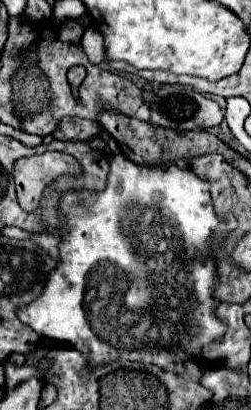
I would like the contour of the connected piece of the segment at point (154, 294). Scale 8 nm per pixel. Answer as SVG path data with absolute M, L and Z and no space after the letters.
M116 154L110 160L110 174L108 174L106 190L102 190L98 194L66 192L66 194L62 194L60 212L62 212L62 216L66 220L66 226L68 226L66 230L62 230L64 240L60 242L60 264L48 276L48 286L44 288L40 298L30 302L26 308L18 310L20 320L24 324L32 326L40 336L48 336L48 338L54 338L54 340L68 342L68 344L76 346L78 350L86 352L86 356L88 356L88 346L90 346L90 360L88 360L90 364L102 364L102 362L110 362L110 360L120 358L120 360L152 362L152 364L158 364L160 368L166 368L166 370L172 364L180 364L184 360L198 360L202 356L200 350L202 350L204 344L214 342L216 338L222 338L226 326L214 316L214 308L218 306L218 300L212 298L212 290L216 286L216 264L206 254L208 244L210 244L208 238L212 236L212 232L216 228L220 230L222 222L214 214L208 184L204 180L200 180L192 170L182 170L178 166L168 166L168 168L136 166L130 160L126 160L122 154Z

